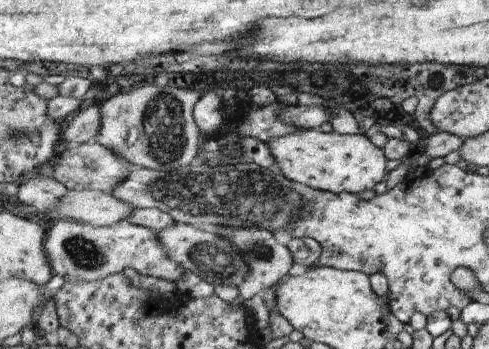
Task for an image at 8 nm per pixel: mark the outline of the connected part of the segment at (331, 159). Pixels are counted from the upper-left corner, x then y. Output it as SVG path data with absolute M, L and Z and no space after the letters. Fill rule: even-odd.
M306 129L288 136L278 136L269 145L278 168L290 180L319 191L360 194L374 190L390 174L387 152L378 148L366 134L346 135L336 130L326 133L320 129Z

